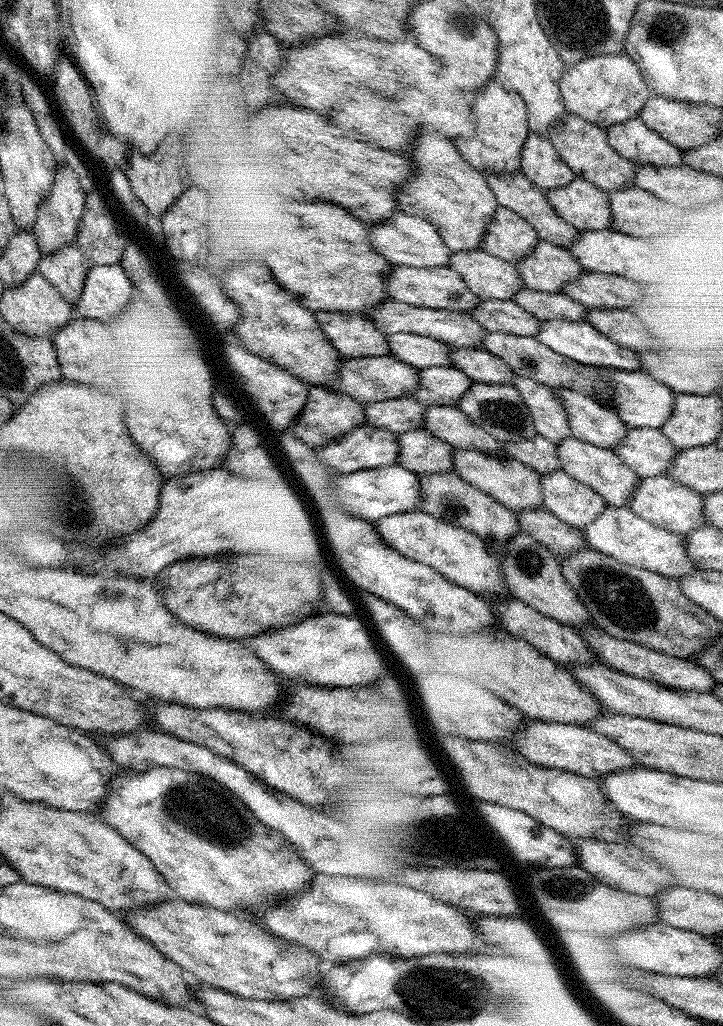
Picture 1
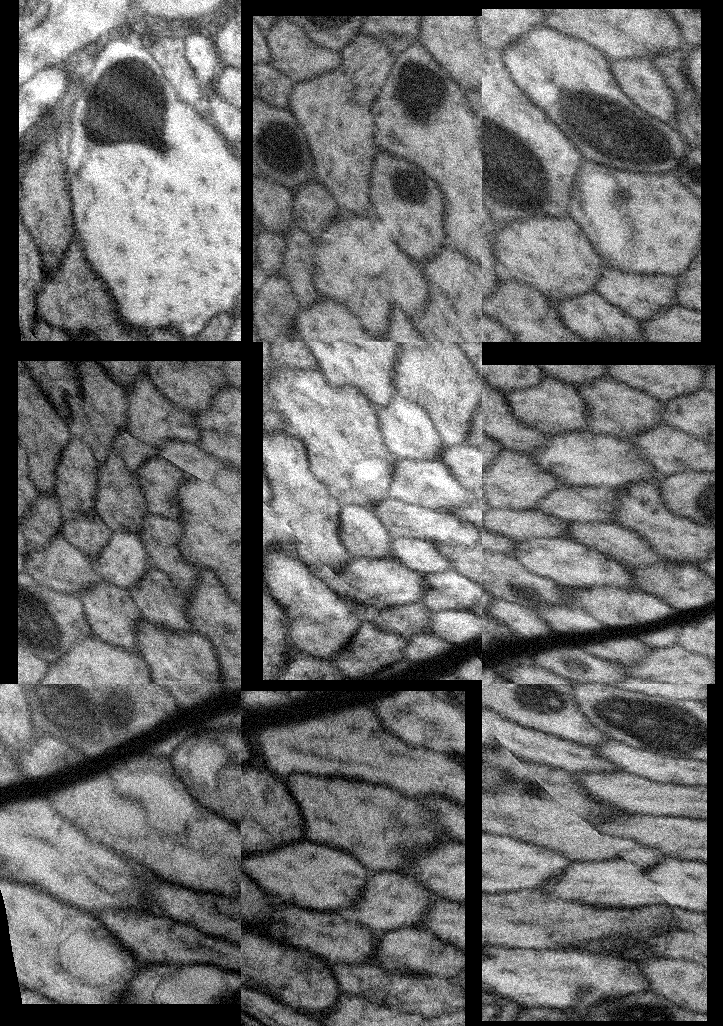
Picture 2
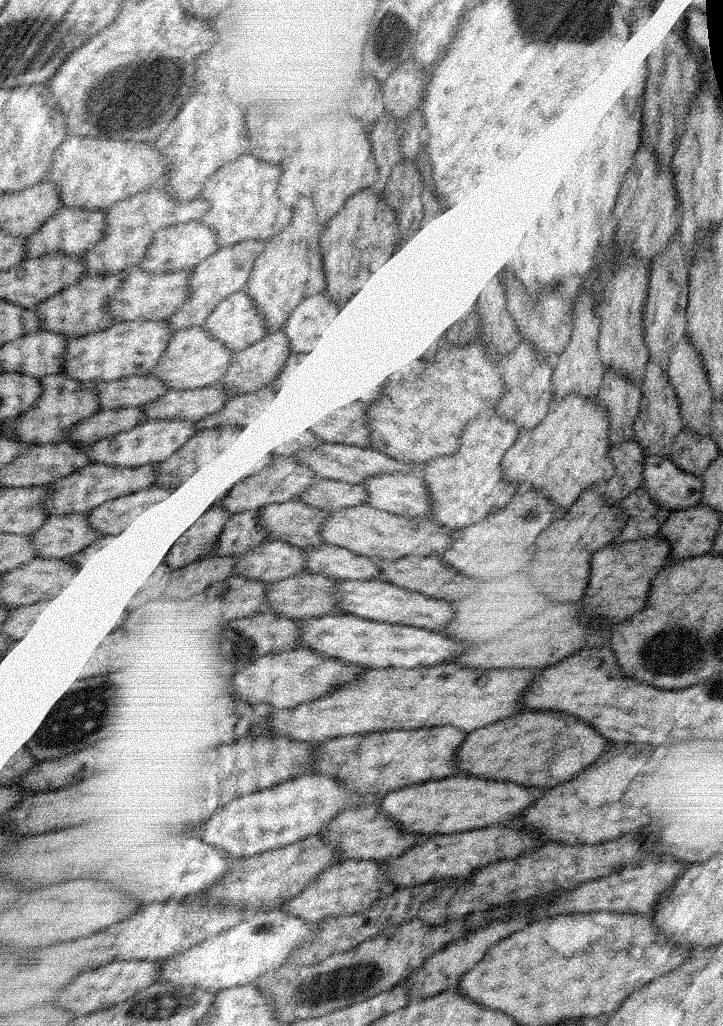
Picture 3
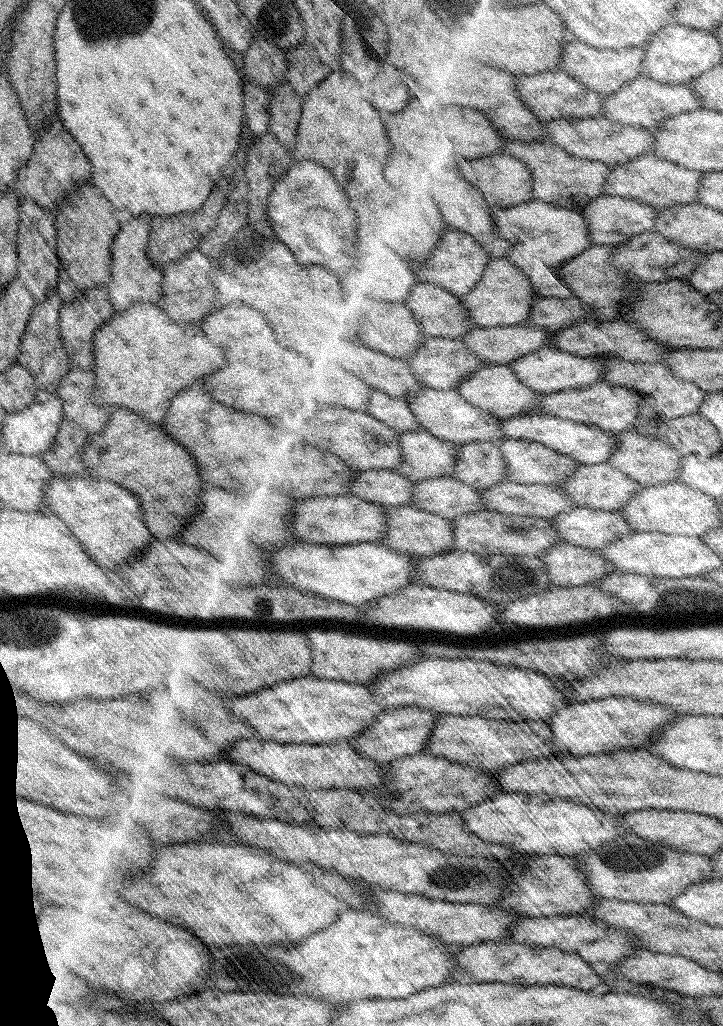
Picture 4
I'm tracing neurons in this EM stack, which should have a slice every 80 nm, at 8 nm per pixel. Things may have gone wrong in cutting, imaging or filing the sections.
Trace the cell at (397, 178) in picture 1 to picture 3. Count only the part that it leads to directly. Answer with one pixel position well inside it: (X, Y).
(356, 247)

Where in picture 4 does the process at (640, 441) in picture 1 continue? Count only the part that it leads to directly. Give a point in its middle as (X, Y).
(646, 461)

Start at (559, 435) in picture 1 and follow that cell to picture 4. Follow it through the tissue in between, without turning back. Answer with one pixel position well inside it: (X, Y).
(526, 462)

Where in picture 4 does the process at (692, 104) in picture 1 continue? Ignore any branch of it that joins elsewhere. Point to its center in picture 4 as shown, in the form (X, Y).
(605, 72)

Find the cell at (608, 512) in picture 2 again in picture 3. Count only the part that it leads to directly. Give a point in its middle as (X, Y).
(140, 390)

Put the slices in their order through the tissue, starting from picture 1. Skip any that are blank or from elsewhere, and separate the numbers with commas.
1, 2, 3, 4

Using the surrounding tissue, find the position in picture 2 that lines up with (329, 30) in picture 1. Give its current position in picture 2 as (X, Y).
(347, 228)

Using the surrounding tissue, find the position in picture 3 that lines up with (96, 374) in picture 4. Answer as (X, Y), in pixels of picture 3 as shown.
(619, 440)

